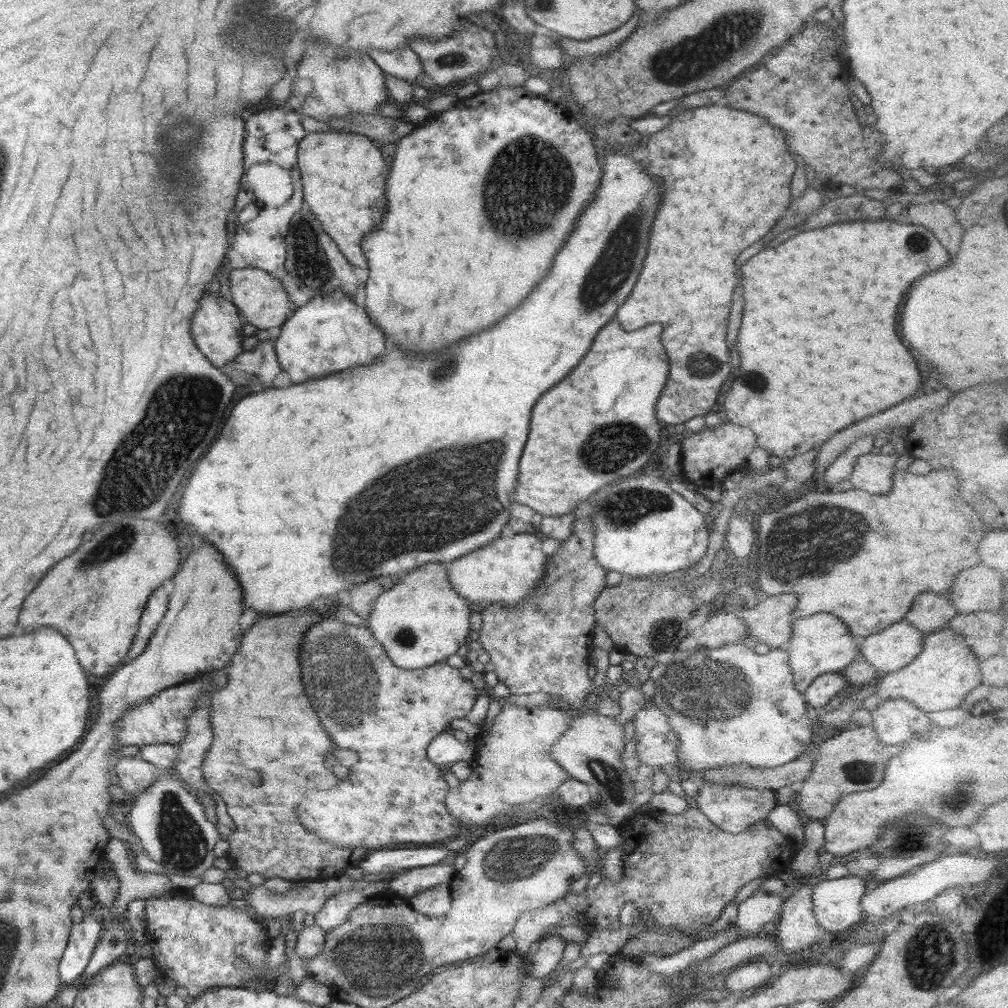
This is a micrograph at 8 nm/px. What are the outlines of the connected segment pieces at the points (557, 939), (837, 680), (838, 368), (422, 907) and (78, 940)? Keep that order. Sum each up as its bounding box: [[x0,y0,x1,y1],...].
[[527,931,566,979],[804,673,846,710],[719,224,948,459],[407,884,452,919],[60,908,103,986]]

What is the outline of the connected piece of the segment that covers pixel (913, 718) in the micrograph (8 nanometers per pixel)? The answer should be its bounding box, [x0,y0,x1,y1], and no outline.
[871,698,935,746]

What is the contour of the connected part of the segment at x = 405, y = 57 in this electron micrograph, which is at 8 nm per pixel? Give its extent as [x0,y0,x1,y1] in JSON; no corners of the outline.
[370,48,423,85]

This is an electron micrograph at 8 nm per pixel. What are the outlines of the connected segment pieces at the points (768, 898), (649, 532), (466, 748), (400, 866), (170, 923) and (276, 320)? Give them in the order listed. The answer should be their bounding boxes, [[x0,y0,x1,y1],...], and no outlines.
[[735,892,786,936],[589,476,709,579],[427,731,477,767],[357,847,450,874],[145,893,272,998],[229,267,294,330]]

